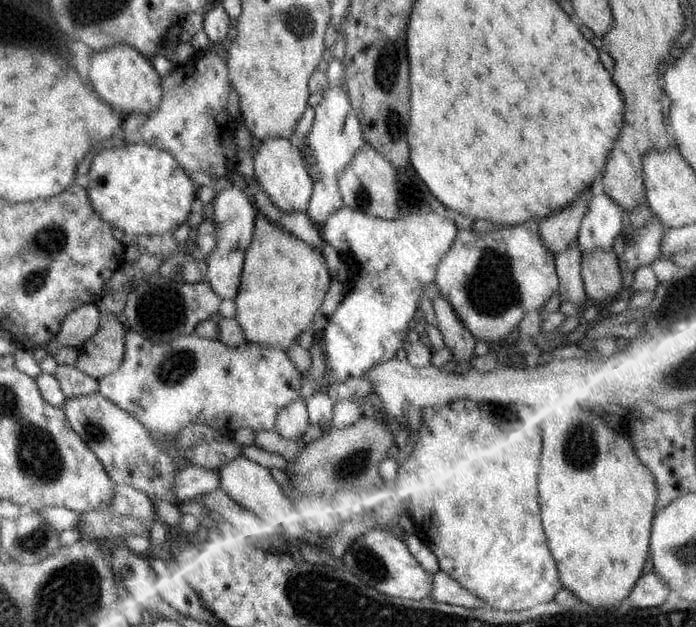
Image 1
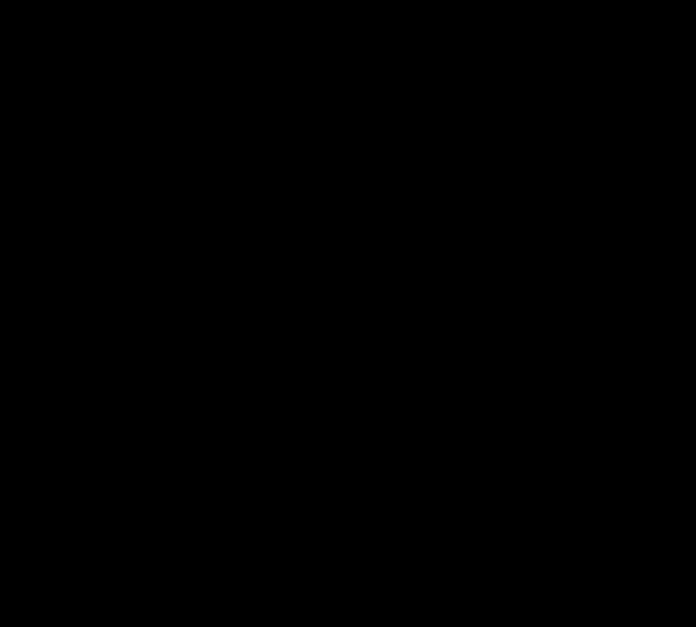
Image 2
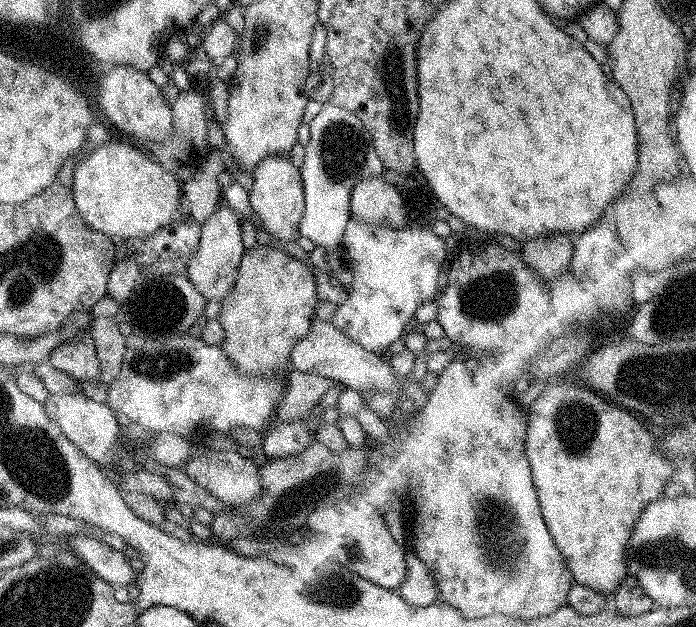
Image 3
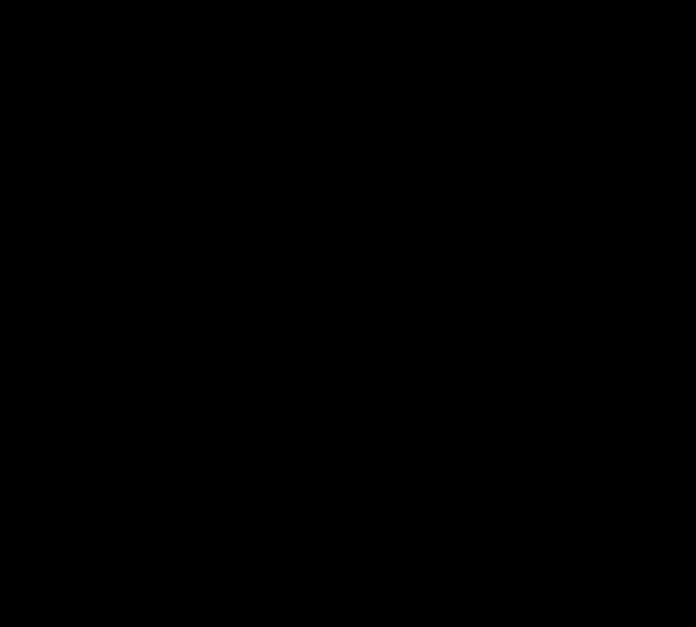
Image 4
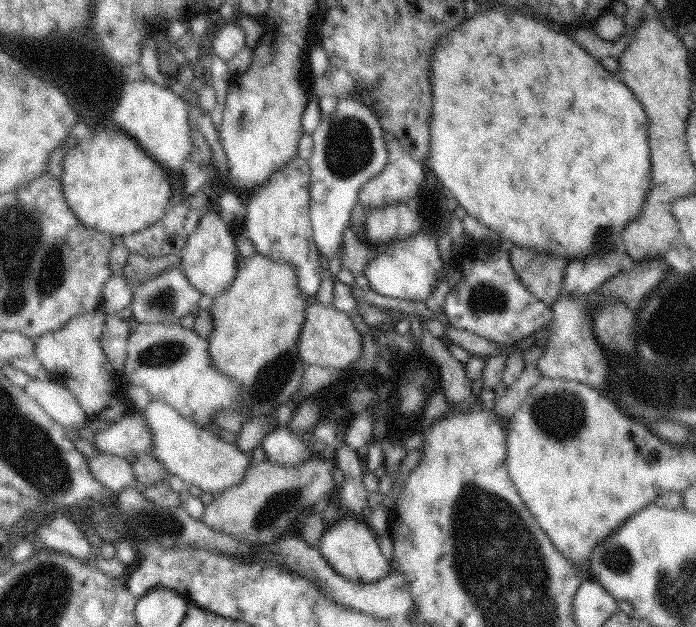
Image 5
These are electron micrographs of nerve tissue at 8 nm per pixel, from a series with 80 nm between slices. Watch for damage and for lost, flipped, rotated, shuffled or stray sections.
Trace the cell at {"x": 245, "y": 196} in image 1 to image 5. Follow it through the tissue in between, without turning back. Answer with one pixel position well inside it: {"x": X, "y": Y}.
{"x": 209, "y": 259}

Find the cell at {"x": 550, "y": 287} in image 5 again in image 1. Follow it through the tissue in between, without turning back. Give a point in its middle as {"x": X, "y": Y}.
{"x": 559, "y": 231}

